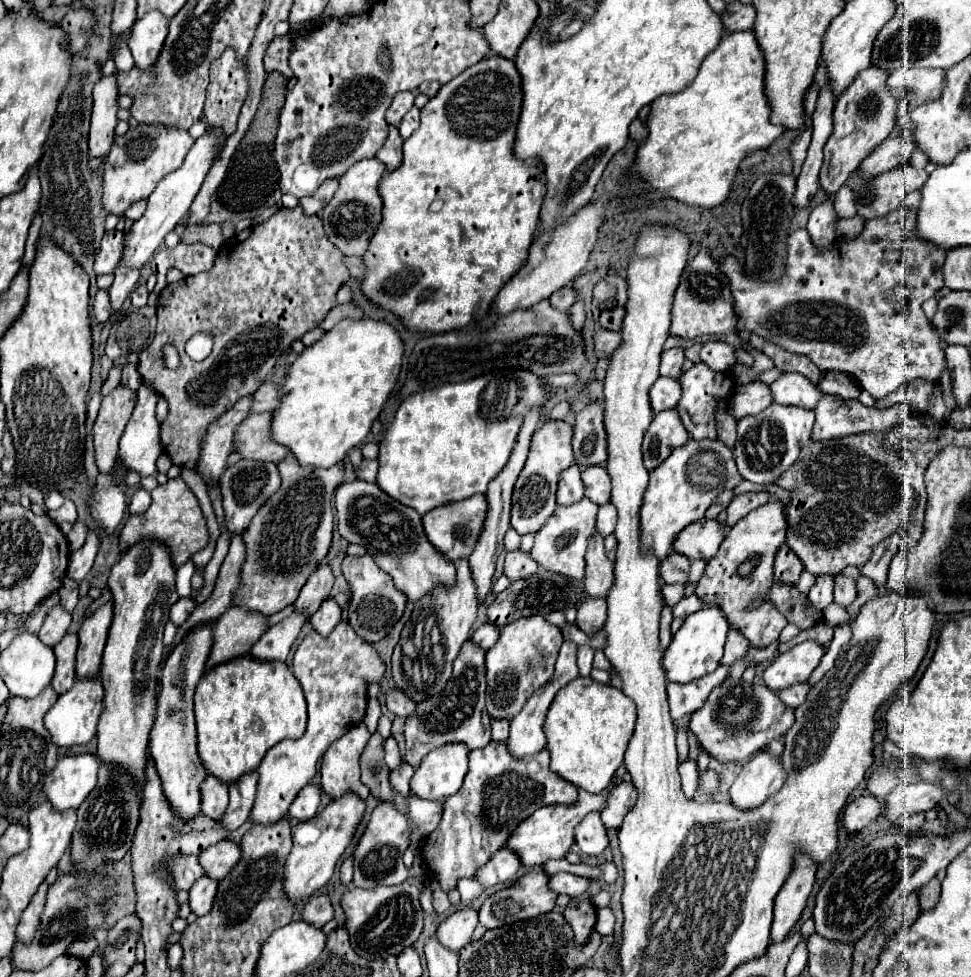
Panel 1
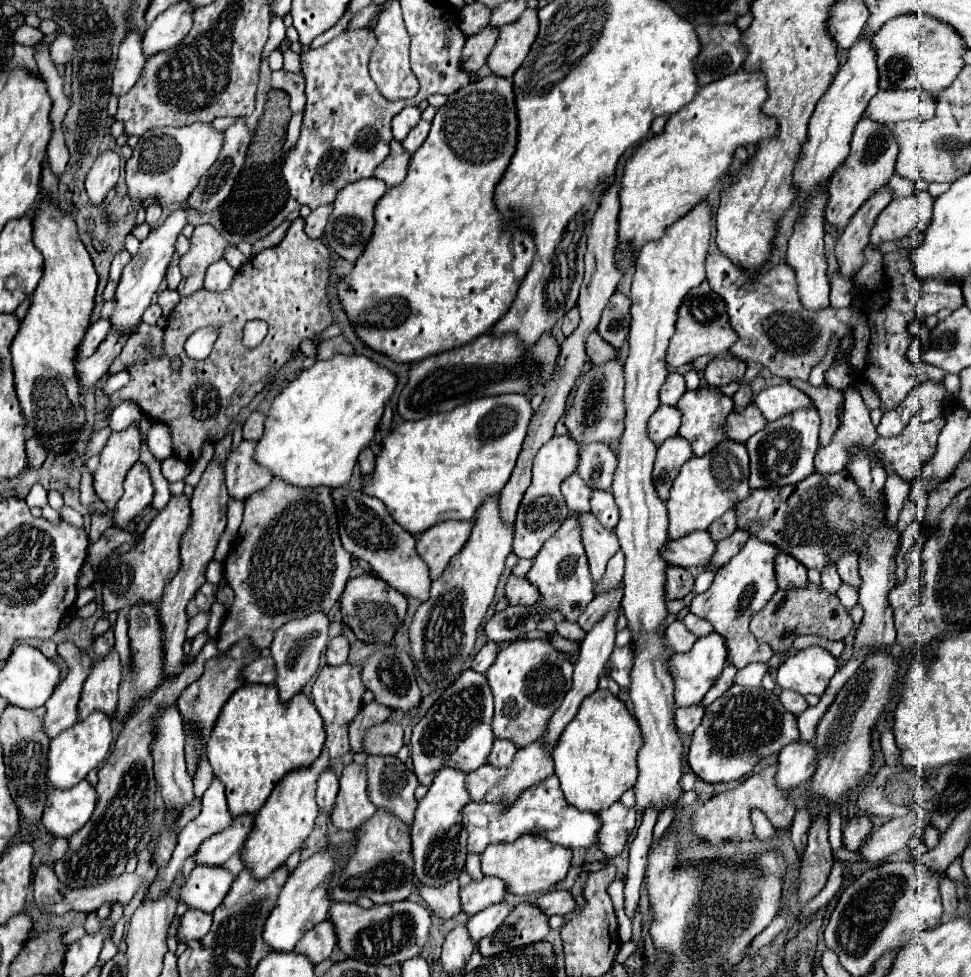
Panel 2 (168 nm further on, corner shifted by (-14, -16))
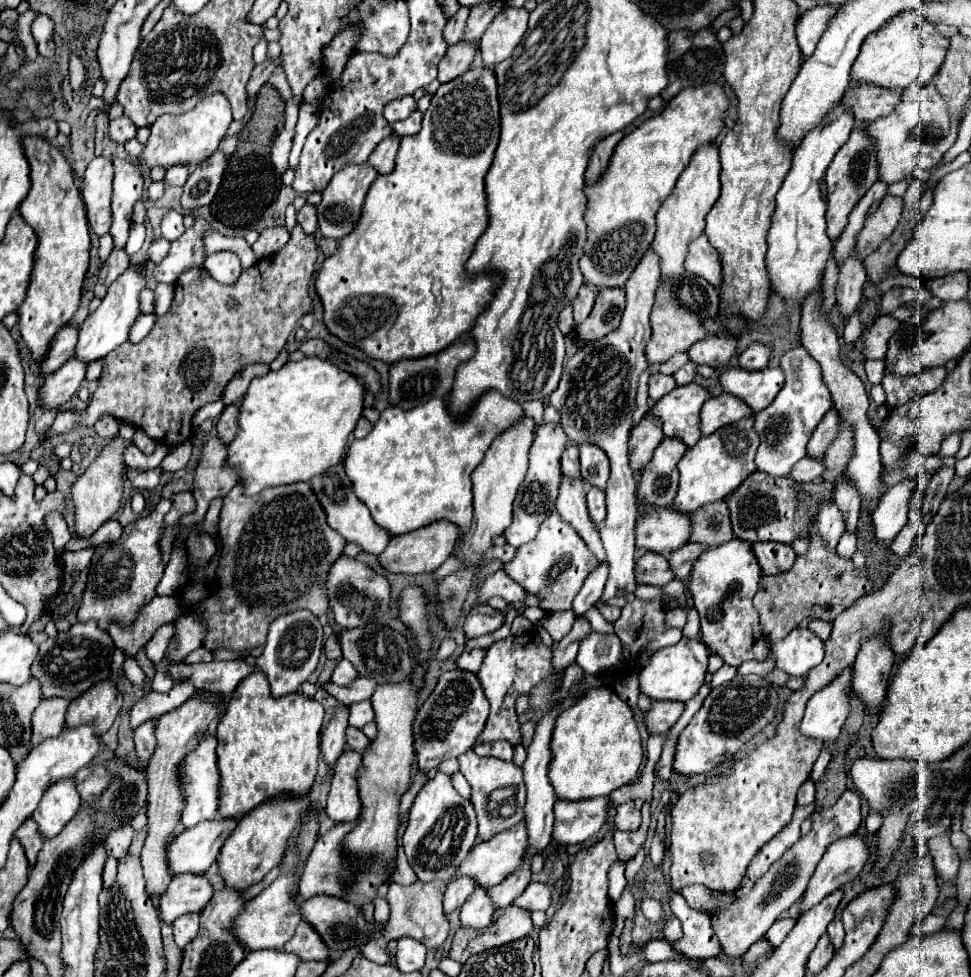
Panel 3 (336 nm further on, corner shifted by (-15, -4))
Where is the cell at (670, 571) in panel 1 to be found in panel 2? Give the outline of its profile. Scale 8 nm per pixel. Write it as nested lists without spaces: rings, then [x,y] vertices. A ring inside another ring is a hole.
[[[679,566],[667,568],[667,600],[687,596],[691,592],[691,586],[693,586],[693,576],[687,568]]]

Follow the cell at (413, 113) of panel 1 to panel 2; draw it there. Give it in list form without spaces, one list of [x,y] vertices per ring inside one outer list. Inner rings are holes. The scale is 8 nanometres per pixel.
[[[419,120],[419,124],[405,136],[405,140],[401,140],[401,146],[403,146],[407,152],[413,154],[413,152],[425,142],[425,138],[427,138],[427,134],[429,134],[429,128],[431,128],[429,122]]]

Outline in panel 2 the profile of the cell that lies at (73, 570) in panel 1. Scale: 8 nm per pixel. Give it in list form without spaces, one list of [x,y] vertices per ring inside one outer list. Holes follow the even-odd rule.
[[[137,462],[125,478],[125,494],[121,496],[115,510],[115,526],[123,528],[131,518],[135,518],[145,506],[153,500],[153,484],[149,476],[149,468],[143,462]]]

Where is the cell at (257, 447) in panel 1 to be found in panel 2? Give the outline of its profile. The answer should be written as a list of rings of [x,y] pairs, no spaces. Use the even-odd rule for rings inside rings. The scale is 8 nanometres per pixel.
[[[241,440],[225,460],[225,486],[231,498],[243,500],[245,496],[251,496],[253,492],[265,488],[273,478],[269,470],[255,464],[253,452],[255,442]]]

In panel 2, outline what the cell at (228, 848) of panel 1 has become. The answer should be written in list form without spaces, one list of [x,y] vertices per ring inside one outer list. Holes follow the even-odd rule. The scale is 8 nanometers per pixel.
[[[195,866],[181,886],[179,902],[183,902],[189,910],[211,914],[229,892],[233,880],[235,876],[221,866]]]

